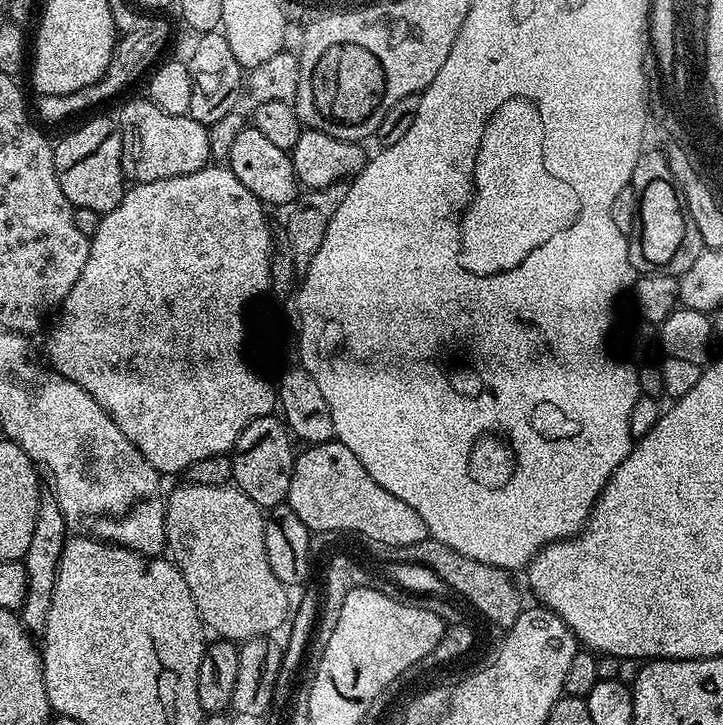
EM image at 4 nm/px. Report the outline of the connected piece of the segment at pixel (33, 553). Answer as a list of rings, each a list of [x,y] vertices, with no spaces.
[[[48,490],[40,497],[38,518],[34,522],[34,534],[30,546],[23,558],[26,570],[26,598],[18,609],[24,629],[33,634],[42,634],[46,630],[46,618],[50,618],[50,602],[54,602],[54,582],[58,578],[58,562],[62,558],[64,543],[70,539],[66,522],[62,518],[62,506],[58,506],[56,493]]]

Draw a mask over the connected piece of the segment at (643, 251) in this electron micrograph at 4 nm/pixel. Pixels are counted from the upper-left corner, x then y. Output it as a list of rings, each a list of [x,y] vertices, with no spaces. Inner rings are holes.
[[[660,150],[648,151],[641,151],[630,181],[639,201],[638,216],[634,218],[634,238],[628,240],[630,262],[640,274],[679,278],[683,272],[690,270],[690,266],[694,266],[694,258],[698,258],[705,247],[698,234],[698,226],[694,226],[690,214],[680,212],[680,204],[676,204],[676,192],[668,188],[671,168],[665,153]]]

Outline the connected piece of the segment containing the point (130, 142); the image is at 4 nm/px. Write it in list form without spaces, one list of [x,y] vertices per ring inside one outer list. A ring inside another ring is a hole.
[[[141,98],[141,100],[126,101],[124,109],[121,110],[120,116],[118,115],[118,123],[122,138],[122,170],[129,181],[145,184],[158,182],[162,178],[178,178],[182,174],[194,174],[209,167],[213,159],[208,129],[205,125],[199,124],[190,115],[166,114],[153,100]]]

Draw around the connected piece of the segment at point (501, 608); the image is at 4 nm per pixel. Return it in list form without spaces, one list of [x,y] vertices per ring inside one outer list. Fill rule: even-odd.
[[[431,538],[414,542],[414,546],[398,546],[394,549],[394,556],[397,561],[421,564],[434,570],[434,574],[442,578],[445,589],[452,591],[453,588],[462,599],[469,600],[490,623],[497,624],[500,630],[512,628],[520,617],[520,592],[515,582],[508,577],[511,575],[503,568],[486,566],[486,562],[474,562],[474,558],[466,558],[466,554],[458,554],[458,550],[450,550],[450,546]]]

